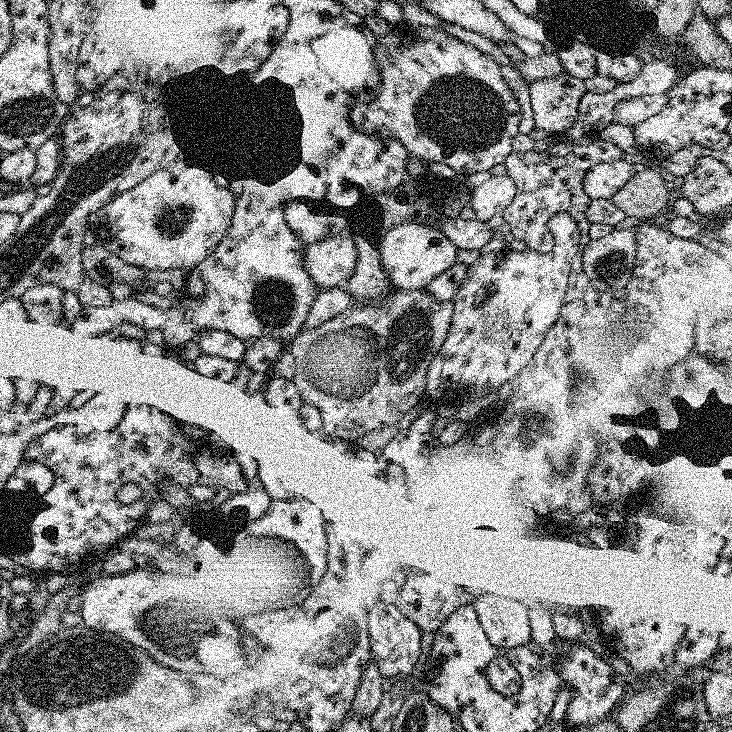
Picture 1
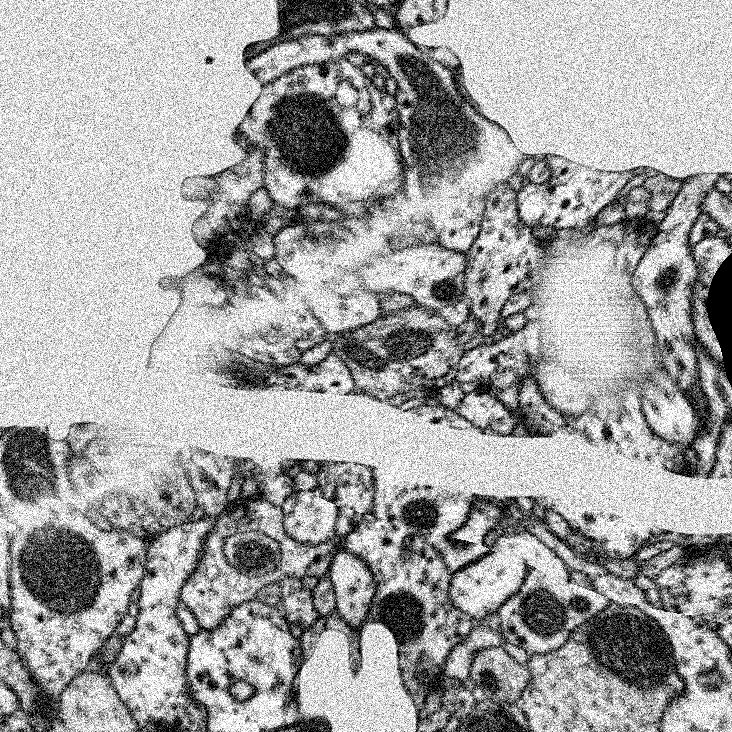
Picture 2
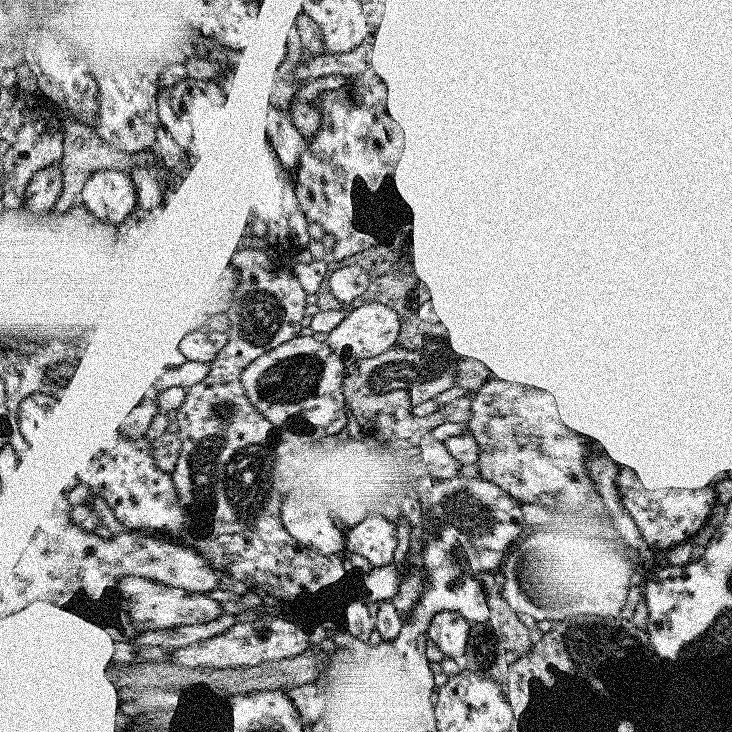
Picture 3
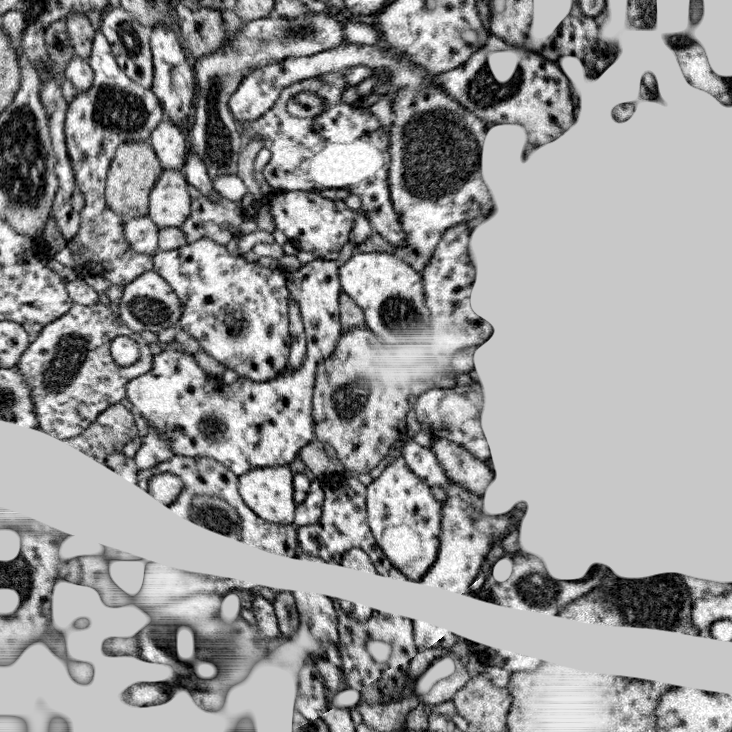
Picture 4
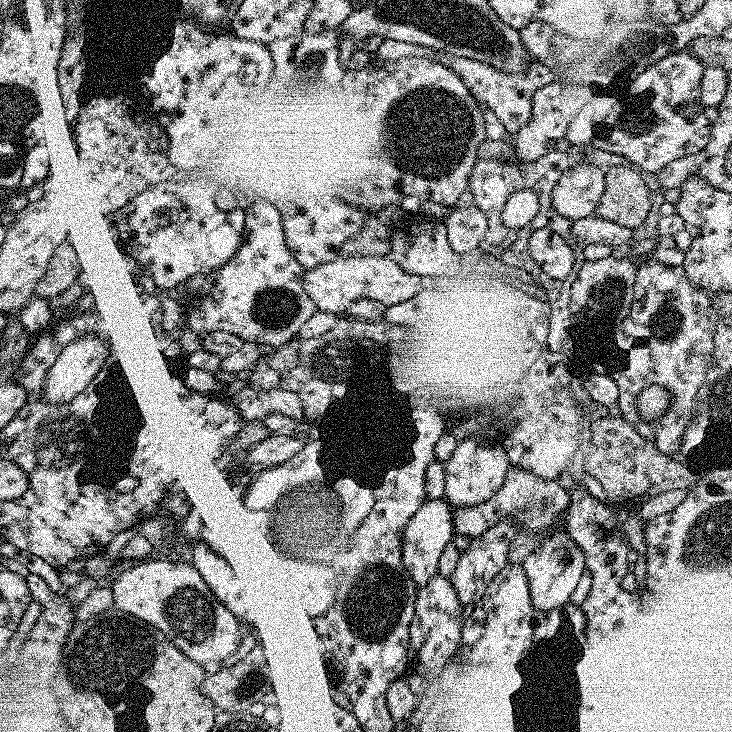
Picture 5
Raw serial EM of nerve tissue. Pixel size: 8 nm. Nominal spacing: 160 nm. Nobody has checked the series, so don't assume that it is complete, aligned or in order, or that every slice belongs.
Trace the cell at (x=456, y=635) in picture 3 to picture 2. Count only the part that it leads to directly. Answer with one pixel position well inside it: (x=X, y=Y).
(x=479, y=591)

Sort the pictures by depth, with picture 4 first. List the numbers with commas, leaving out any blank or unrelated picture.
4, 2, 5, 1, 3

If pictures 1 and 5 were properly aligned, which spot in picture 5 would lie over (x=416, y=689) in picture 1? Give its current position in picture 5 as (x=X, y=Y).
(x=448, y=674)

